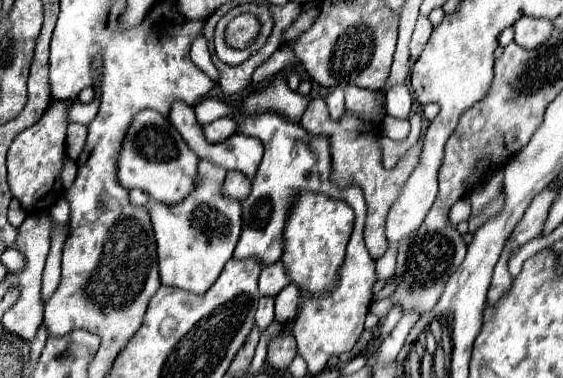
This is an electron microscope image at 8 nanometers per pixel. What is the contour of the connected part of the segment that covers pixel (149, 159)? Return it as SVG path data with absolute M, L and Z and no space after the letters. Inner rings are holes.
M141 111L131 123L119 155L119 183L127 189L143 189L155 201L173 205L181 203L199 183L199 157L185 145L179 149L181 159L175 159L175 127L173 127L173 161L161 161L161 117L157 111Z

